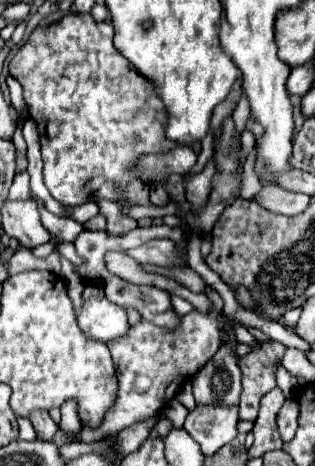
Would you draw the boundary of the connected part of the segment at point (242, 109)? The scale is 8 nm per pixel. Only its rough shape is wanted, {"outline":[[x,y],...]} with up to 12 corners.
{"outline":[[241,86],[241,100],[233,112],[237,132],[245,130],[249,118],[249,100]]}

